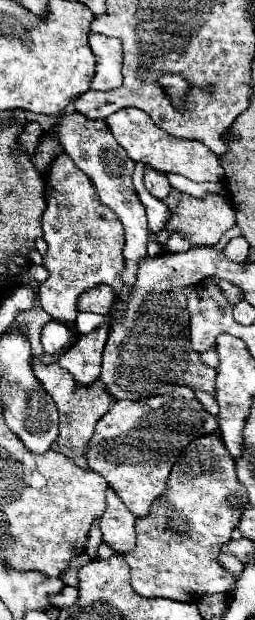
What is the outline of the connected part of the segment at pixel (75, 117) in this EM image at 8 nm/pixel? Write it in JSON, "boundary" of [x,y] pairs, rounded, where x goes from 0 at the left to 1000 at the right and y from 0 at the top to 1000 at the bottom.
{"boundary":[[[286,181],[286,184],[239,184],[208,206],[216,206],[224,226],[239,229],[247,242],[278,252],[294,268],[349,284],[388,323],[459,345],[459,352],[475,355],[475,361],[490,368],[482,413],[490,413],[498,432],[475,442],[475,448],[482,448],[490,461],[514,465],[522,452],[529,452],[537,426],[576,410],[576,381],[584,381],[569,332],[553,329],[553,323],[522,303],[522,290],[514,290],[522,274],[529,274],[529,261],[498,252],[490,239],[475,239],[443,226],[443,216],[427,213],[427,203],[412,194],[349,194],[325,184]]]}

